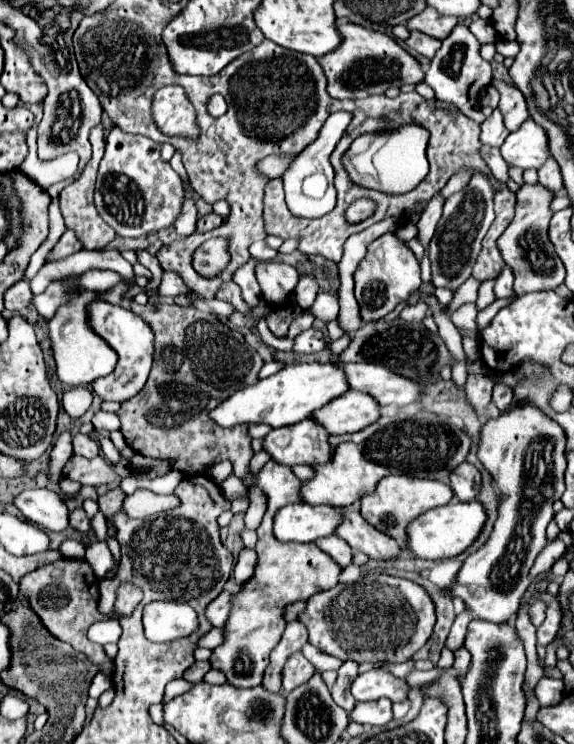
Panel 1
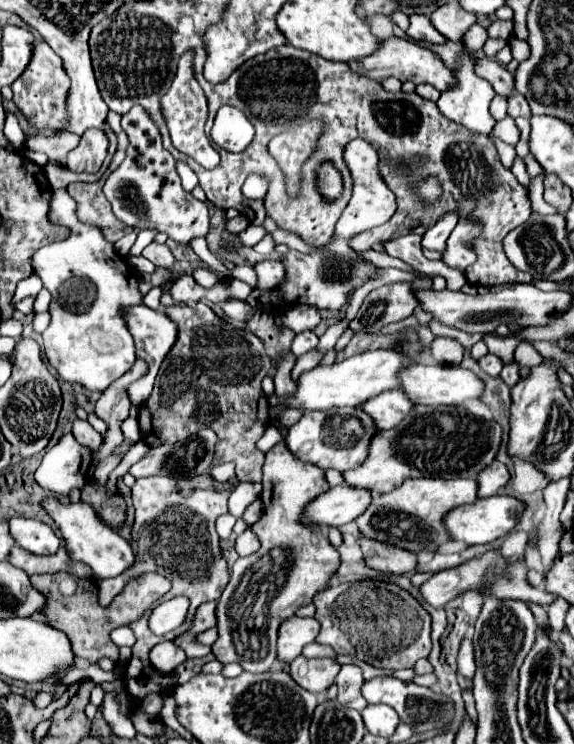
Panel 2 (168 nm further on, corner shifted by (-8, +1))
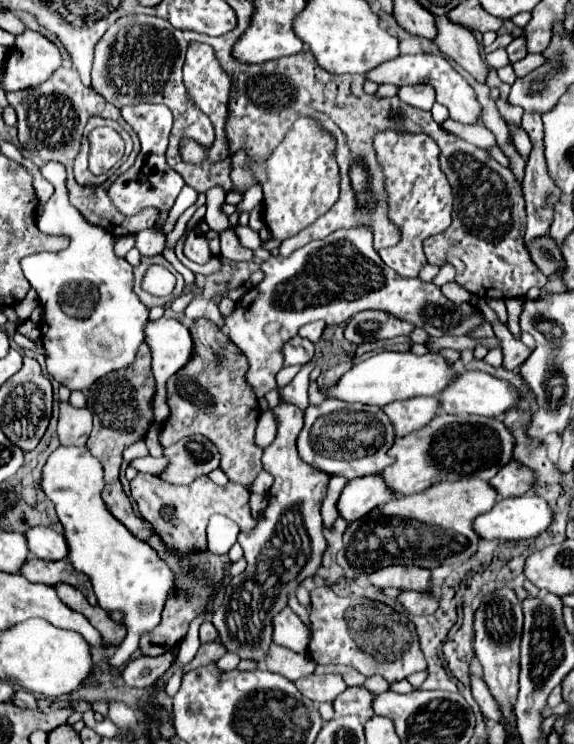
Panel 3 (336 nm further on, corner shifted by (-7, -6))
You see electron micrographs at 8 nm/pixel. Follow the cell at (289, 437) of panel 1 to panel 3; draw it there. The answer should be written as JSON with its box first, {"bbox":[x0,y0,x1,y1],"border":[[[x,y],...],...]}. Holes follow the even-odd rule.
{"bbox":[298,400,396,480],"border":[[[326,400],[320,406],[310,406],[304,414],[304,428],[298,436],[298,452],[304,462],[328,472],[338,474],[348,480],[380,474],[386,466],[394,462],[388,456],[396,440],[394,426],[382,408],[372,408],[364,404],[350,404],[342,400]],[[318,424],[318,430],[314,426]]]}

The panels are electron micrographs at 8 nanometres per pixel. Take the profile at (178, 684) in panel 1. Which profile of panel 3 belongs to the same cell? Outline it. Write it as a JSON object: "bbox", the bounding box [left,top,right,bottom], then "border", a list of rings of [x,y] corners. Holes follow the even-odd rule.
{"bbox":[216,652,240,670],"border":[[[226,652],[216,664],[222,668],[222,670],[232,670],[232,668],[236,668],[238,666],[238,662],[240,662],[240,656],[234,652]]]}

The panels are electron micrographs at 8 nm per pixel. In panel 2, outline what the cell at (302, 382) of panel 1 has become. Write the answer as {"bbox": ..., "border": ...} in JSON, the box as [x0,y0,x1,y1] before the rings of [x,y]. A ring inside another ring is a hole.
{"bbox":[269,349,405,411],"border":[[[379,349],[379,351],[363,351],[359,355],[353,355],[349,359],[343,359],[333,365],[319,365],[311,371],[301,373],[297,379],[297,389],[291,395],[277,397],[273,393],[269,397],[271,407],[287,407],[287,409],[301,409],[305,411],[325,411],[333,407],[357,407],[365,403],[369,397],[375,397],[377,393],[383,393],[385,389],[399,387],[397,373],[405,367],[401,353],[393,353],[391,349]]]}

